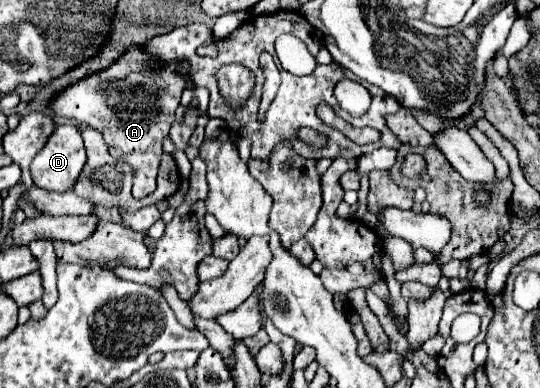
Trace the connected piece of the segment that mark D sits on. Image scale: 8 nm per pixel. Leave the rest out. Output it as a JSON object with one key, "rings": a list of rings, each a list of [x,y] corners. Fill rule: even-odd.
{"rings":[[[57,126],[53,134],[47,138],[45,146],[37,152],[31,162],[31,176],[35,186],[51,190],[51,192],[67,192],[73,188],[75,178],[79,176],[85,164],[85,148],[81,140],[81,132],[77,126]]]}

